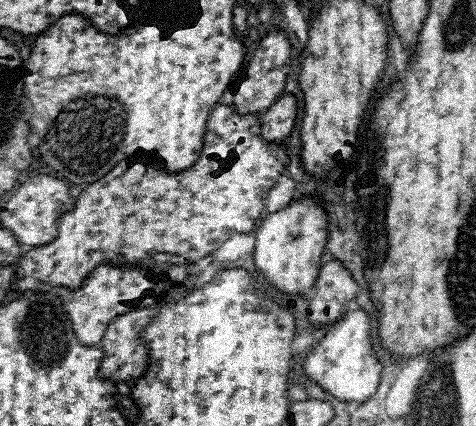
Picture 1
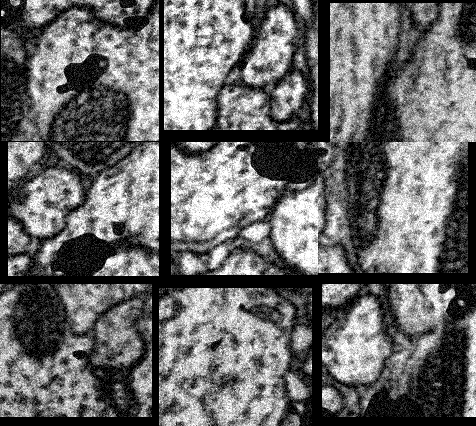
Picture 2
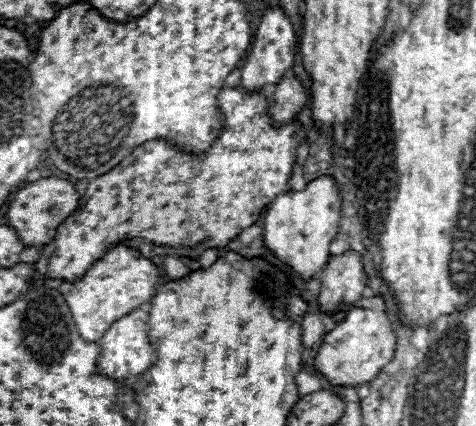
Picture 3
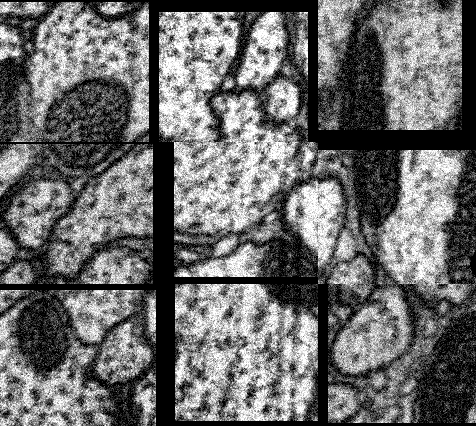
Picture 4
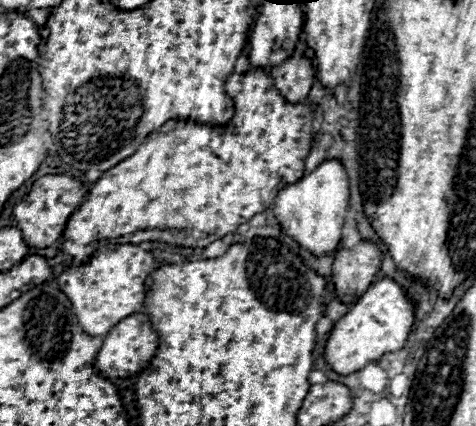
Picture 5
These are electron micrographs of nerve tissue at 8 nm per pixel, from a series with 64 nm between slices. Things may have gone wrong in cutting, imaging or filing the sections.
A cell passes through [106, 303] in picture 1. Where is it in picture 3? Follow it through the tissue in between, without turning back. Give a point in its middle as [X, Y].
[123, 281]

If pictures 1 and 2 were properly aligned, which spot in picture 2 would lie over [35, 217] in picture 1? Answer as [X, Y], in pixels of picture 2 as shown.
[43, 209]

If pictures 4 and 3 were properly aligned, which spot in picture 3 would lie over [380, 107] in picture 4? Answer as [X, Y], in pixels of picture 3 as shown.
[394, 120]

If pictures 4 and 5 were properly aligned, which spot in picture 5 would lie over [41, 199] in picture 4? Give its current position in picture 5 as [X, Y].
[47, 198]

